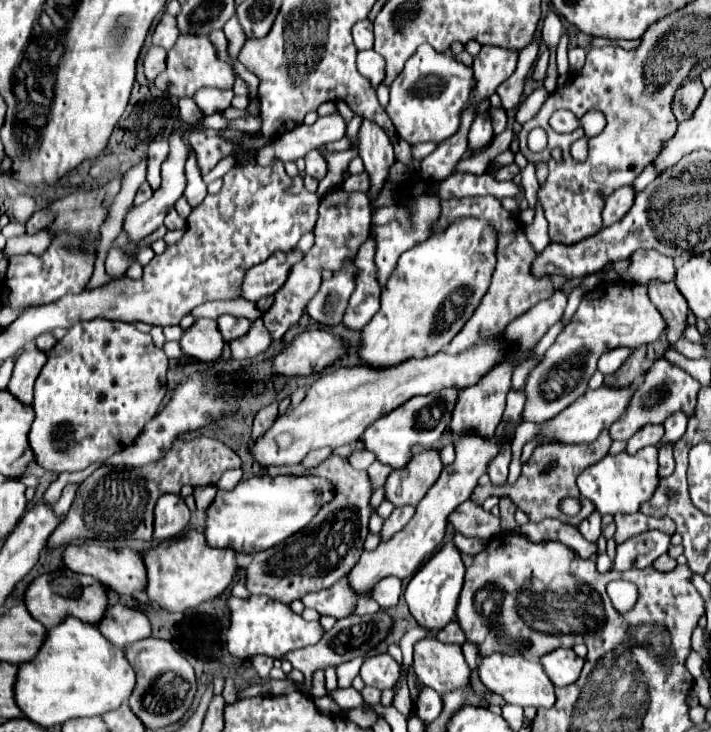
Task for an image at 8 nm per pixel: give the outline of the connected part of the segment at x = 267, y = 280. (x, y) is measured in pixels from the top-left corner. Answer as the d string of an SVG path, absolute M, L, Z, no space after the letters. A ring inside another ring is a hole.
M275 252L269 260L249 268L243 276L241 284L241 296L245 300L257 302L263 296L273 296L287 280L289 268L303 258L301 252Z

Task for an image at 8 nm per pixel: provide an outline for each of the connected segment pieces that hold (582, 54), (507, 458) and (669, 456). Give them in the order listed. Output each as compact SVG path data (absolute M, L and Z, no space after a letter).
M582 47L571 48L568 50L568 60L574 76L580 74L581 68L585 64L586 52Z
M507 446L507 448L503 448L501 454L499 454L491 464L489 464L487 474L489 474L489 478L491 478L491 482L493 482L495 486L501 486L501 484L507 482L509 462L511 462L511 448Z
M665 444L665 448L659 448L659 476L673 474L675 460L673 460L673 444Z

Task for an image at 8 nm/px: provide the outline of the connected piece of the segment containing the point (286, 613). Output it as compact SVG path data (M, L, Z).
M251 596L247 600L229 598L229 610L231 610L231 626L227 632L227 646L229 652L241 660L257 654L281 658L291 650L319 642L321 636L325 634L319 622L303 620L301 614L295 614L289 606L281 602L269 600L269 596Z

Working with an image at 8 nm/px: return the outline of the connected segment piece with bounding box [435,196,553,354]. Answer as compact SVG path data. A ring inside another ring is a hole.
M473 196L473 198L451 198L441 202L441 218L435 224L435 232L441 232L447 224L451 224L455 218L461 216L475 216L491 222L499 236L499 248L497 248L497 266L491 278L491 286L487 294L483 296L479 308L469 318L469 322L463 326L463 330L453 338L453 342L447 346L449 354L463 352L465 348L471 348L477 338L491 338L501 334L509 322L513 322L517 316L525 314L531 306L535 306L541 300L547 300L553 294L553 286L549 278L535 278L531 274L531 262L535 260L537 252L525 238L523 226L511 218L511 214L501 206L501 202L495 196Z

